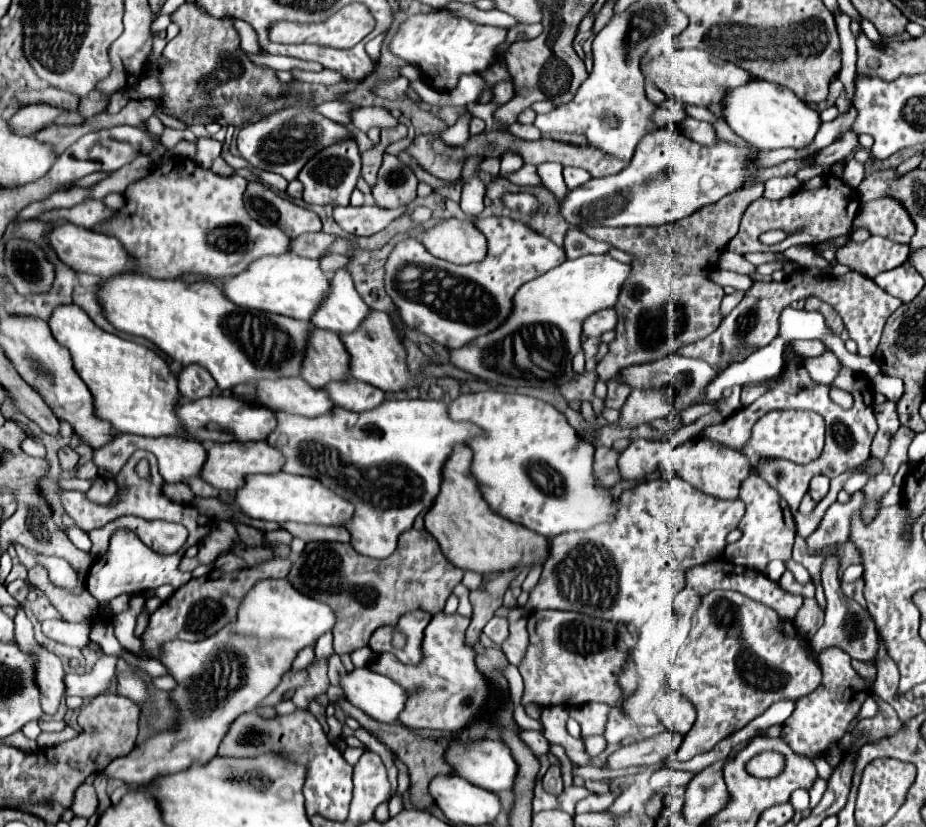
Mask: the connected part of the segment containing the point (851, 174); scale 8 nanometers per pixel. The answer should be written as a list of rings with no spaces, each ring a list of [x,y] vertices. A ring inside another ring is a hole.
[[[847,160],[845,166],[845,178],[843,178],[851,188],[857,188],[863,180],[863,164],[859,164],[857,160]]]

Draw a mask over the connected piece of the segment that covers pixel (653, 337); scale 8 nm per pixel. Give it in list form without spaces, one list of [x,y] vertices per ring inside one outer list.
[[[763,184],[741,188],[729,196],[723,196],[721,202],[711,204],[709,208],[699,208],[685,220],[657,228],[583,228],[583,232],[587,232],[591,238],[603,240],[613,248],[643,258],[641,264],[633,264],[633,276],[623,284],[619,302],[615,304],[619,314],[619,324],[615,328],[617,336],[609,344],[609,354],[597,364],[599,380],[594,389],[597,397],[605,399],[605,382],[615,378],[621,368],[665,358],[717,330],[721,322],[719,304],[723,298],[723,288],[715,282],[709,282],[703,272],[717,266],[721,250],[737,234],[745,208],[759,198],[763,190]]]

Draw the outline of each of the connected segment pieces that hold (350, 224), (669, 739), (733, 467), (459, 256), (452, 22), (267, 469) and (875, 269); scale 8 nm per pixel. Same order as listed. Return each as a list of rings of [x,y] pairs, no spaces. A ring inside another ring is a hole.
[[[335,206],[333,218],[335,222],[347,232],[357,236],[373,236],[381,232],[387,224],[391,224],[395,218],[399,218],[405,212],[405,208],[397,210],[385,210],[379,206]]]
[[[665,730],[653,738],[629,744],[619,748],[615,754],[609,756],[609,768],[627,768],[627,766],[645,766],[645,764],[657,764],[673,758],[677,754],[677,748],[681,748],[683,736],[671,730]]]
[[[693,438],[673,450],[671,458],[671,470],[679,474],[683,480],[687,480],[691,486],[695,486],[701,492],[707,492],[715,498],[725,498],[725,500],[735,500],[739,496],[741,484],[749,478],[751,464],[749,458],[733,448],[727,448],[717,442]]]
[[[457,218],[439,220],[435,228],[423,234],[421,242],[433,256],[453,264],[481,262],[487,252],[487,240],[475,224]]]
[[[449,10],[415,14],[409,16],[393,38],[389,40],[389,50],[405,64],[419,68],[423,82],[437,92],[449,92],[457,86],[459,76],[479,74],[499,60],[497,48],[505,42],[507,30],[497,26],[483,26],[467,18],[459,18]]]
[[[249,442],[249,444],[215,444],[207,450],[207,462],[203,466],[201,478],[209,482],[211,486],[227,492],[237,492],[243,488],[245,478],[251,474],[277,474],[283,470],[283,456],[277,452],[277,448],[269,446],[267,442]]]
[[[871,236],[863,244],[847,242],[843,248],[837,250],[837,260],[839,264],[845,264],[867,278],[875,278],[877,274],[903,264],[908,257],[908,249],[909,244]]]

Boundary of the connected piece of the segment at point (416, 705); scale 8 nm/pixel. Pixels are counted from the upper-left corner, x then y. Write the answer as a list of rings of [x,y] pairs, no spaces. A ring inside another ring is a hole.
[[[435,614],[425,628],[425,638],[421,644],[423,658],[419,664],[401,664],[393,654],[379,654],[369,668],[377,674],[389,676],[397,684],[407,690],[415,690],[411,694],[411,718],[401,718],[405,726],[411,728],[431,728],[431,730],[459,730],[475,716],[481,716],[489,704],[489,683],[475,666],[475,654],[465,644],[465,630],[469,626],[469,618],[461,614]]]

